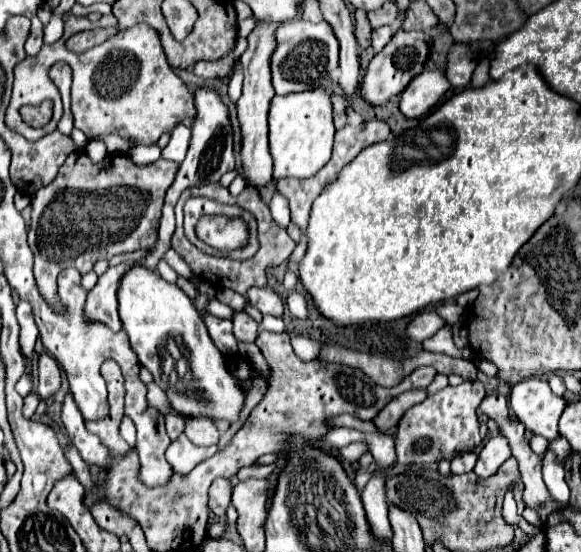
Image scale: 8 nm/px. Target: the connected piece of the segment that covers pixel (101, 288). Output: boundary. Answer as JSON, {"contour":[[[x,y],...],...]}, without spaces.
{"contour":[[[133,263],[109,267],[97,281],[97,285],[87,293],[87,301],[83,307],[83,315],[91,323],[105,323],[113,331],[121,331],[121,319],[117,313],[117,287],[119,279]]]}

